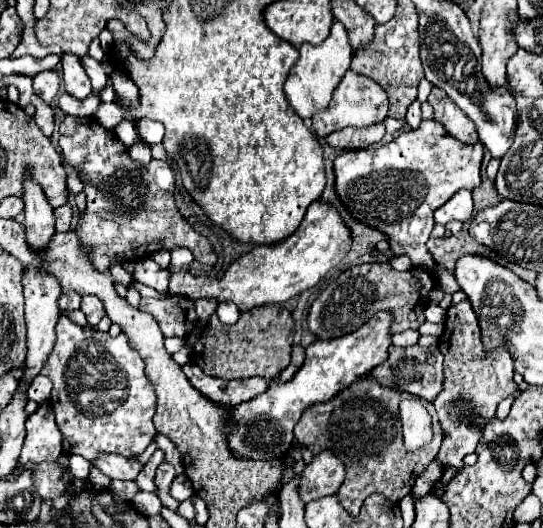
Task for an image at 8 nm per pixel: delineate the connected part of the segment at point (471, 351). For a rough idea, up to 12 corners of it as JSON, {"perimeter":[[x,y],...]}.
{"perimeter":[[468,300],[446,310],[436,460],[458,470],[516,394],[508,350],[482,350]]}

